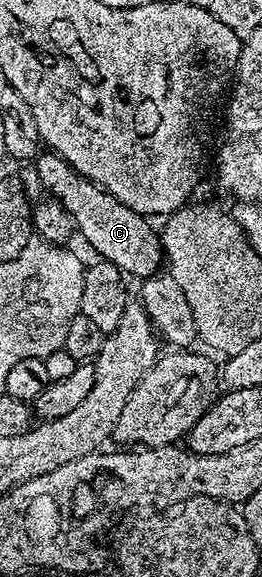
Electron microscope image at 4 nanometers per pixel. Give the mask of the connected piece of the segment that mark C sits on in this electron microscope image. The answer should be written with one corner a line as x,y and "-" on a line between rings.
46,151
37,158
38,177
53,200
59,201
66,209
71,222
82,232
82,237
98,252
103,261
110,261
121,273
130,273
137,279
155,276
163,268
164,254
159,234
150,230
151,222
141,213
124,207
100,185
88,181
75,173
64,158
53,151

